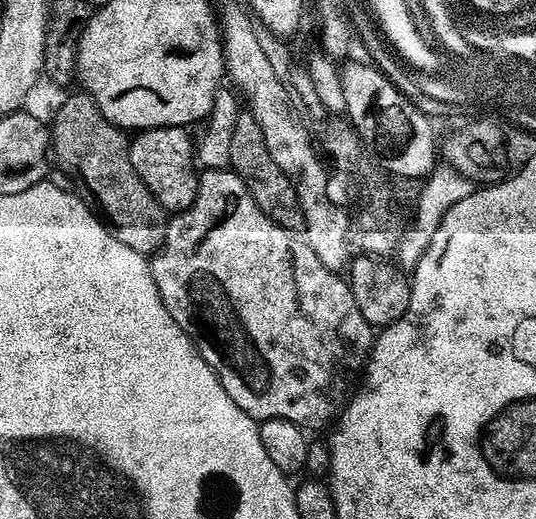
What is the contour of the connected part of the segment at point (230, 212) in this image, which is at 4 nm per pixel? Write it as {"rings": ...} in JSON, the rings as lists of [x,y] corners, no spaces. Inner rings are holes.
{"rings":[[[206,169],[199,174],[196,201],[188,211],[177,212],[167,222],[166,240],[162,243],[162,250],[150,259],[152,277],[156,281],[156,289],[168,309],[172,313],[172,321],[188,333],[188,337],[197,345],[199,353],[208,361],[208,365],[216,373],[220,385],[244,409],[244,413],[251,415],[255,421],[263,419],[287,419],[297,427],[311,429],[322,427],[326,422],[337,420],[340,412],[345,408],[364,368],[369,360],[376,338],[375,328],[368,321],[364,321],[364,313],[360,313],[356,306],[356,297],[352,297],[349,282],[341,274],[329,271],[320,265],[320,257],[316,253],[302,249],[298,255],[298,263],[294,260],[294,239],[292,231],[278,223],[274,223],[270,216],[260,209],[256,201],[250,196],[244,181],[231,169]]]}

